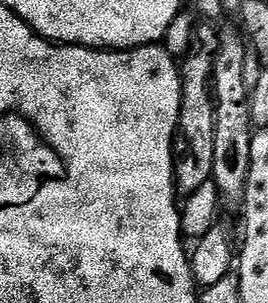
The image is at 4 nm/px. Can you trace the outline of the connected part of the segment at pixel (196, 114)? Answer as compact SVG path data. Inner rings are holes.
M201 22L195 28L195 44L180 61L181 109L177 134L173 138L173 180L182 197L189 197L203 183L213 179L215 170L215 110L213 98L213 56L217 53L218 29ZM205 23L205 24L201 24ZM197 48L197 49L196 49Z

